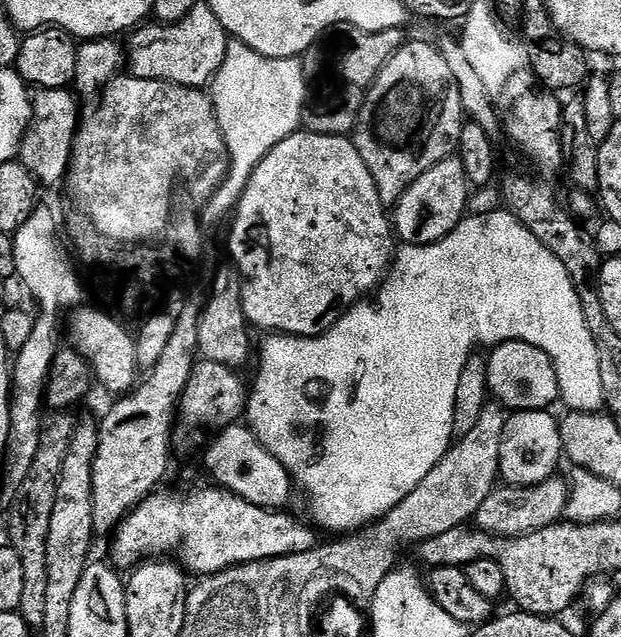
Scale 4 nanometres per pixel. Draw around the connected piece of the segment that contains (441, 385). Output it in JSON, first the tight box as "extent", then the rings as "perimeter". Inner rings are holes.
{"extent":[245,209,603,535],"perimeter":[[[500,209],[486,215],[467,216],[450,234],[431,245],[403,244],[397,250],[396,256],[388,270],[388,276],[381,282],[380,288],[369,299],[363,299],[356,305],[351,305],[343,313],[340,320],[319,337],[289,337],[286,333],[276,333],[265,338],[262,354],[258,357],[258,378],[252,381],[252,392],[246,402],[245,416],[248,418],[249,428],[254,430],[258,442],[269,453],[276,455],[280,463],[293,477],[295,486],[310,496],[310,513],[313,524],[319,530],[331,529],[334,535],[346,535],[351,531],[361,530],[378,520],[396,503],[400,503],[444,459],[455,440],[454,408],[456,407],[456,383],[460,379],[460,371],[464,371],[464,363],[475,356],[477,345],[493,347],[503,345],[504,342],[520,341],[530,343],[543,350],[553,361],[556,369],[559,400],[566,405],[566,409],[576,413],[597,413],[603,407],[603,384],[600,378],[600,361],[596,350],[596,341],[592,333],[587,330],[587,321],[580,303],[580,297],[567,268],[554,256],[532,231],[528,231],[517,216],[510,210]],[[543,257],[556,271],[548,271],[538,262]]]}

